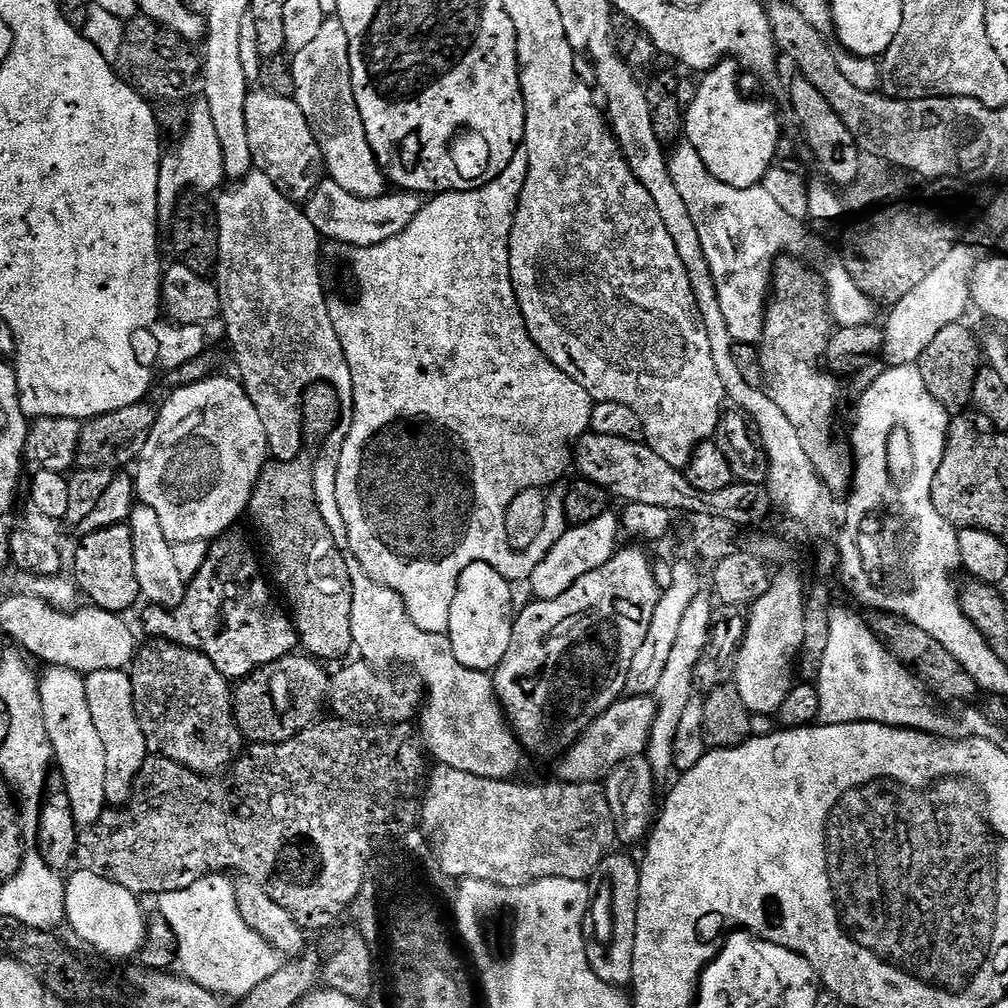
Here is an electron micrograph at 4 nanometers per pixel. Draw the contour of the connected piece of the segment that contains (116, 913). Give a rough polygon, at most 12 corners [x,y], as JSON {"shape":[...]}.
{"shape":[[67,877],[67,927],[104,956],[139,957],[148,925],[126,886]]}

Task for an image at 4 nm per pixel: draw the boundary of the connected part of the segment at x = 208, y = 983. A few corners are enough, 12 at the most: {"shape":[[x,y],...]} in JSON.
{"shape":[[213,874],[159,897],[183,975],[239,998],[282,967]]}

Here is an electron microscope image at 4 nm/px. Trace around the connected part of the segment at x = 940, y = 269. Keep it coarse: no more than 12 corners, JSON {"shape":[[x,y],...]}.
{"shape":[[937,261],[891,307],[882,354],[906,368],[971,307],[971,285]]}

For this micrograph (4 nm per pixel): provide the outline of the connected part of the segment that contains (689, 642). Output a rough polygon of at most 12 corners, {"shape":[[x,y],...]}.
{"shape":[[713,601],[690,602],[654,699],[646,755],[676,768],[676,735],[714,627]]}

